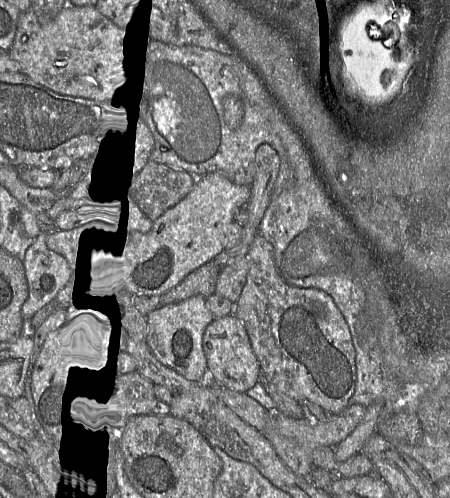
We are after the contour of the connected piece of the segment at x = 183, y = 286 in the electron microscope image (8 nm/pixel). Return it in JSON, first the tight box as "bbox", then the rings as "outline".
{"bbox":[160,262,221,305],"outline":[[[208,262],[188,274],[178,285],[160,296],[160,305],[178,303],[195,295],[206,299],[215,293],[221,266]]]}

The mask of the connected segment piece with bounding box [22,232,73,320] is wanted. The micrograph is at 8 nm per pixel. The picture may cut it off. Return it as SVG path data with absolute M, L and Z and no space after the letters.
M41 232L26 250L23 260L29 296L22 305L24 320L48 304L69 282L73 270L64 256L47 246L48 233Z

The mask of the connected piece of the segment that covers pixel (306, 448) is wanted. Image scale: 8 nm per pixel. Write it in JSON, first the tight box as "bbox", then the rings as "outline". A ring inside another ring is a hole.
{"bbox":[261,372,367,480],"outline":[[[261,372],[261,380],[264,383],[266,391],[270,395],[270,397],[274,400],[276,404],[276,411],[271,412],[269,424],[266,429],[261,432],[267,440],[272,444],[274,450],[282,460],[282,462],[295,474],[298,476],[304,477],[310,480],[310,474],[312,469],[314,468],[312,462],[312,452],[321,446],[330,446],[335,448],[342,440],[344,440],[351,432],[355,430],[355,428],[364,420],[364,417],[367,412],[367,407],[364,407],[359,404],[353,404],[348,406],[343,412],[336,414],[330,421],[328,422],[319,422],[314,420],[307,420],[306,418],[306,410],[304,407],[296,401],[295,399],[289,397],[288,395],[280,392],[274,385],[268,383],[264,379],[262,379]]]}

